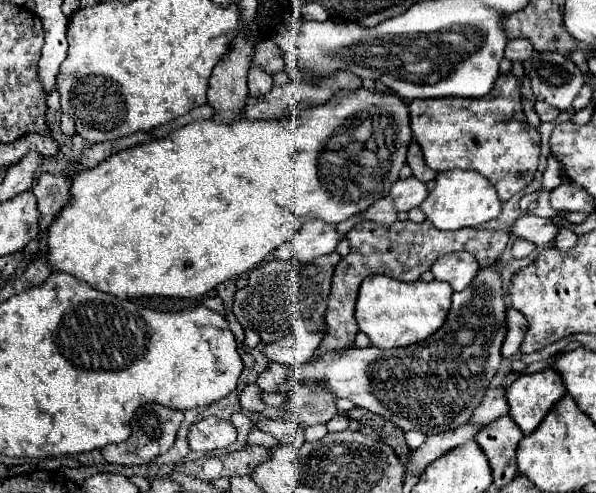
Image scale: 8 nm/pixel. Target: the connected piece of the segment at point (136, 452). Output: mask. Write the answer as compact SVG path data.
M148 403L144 407L140 407L132 421L130 421L130 427L132 427L132 433L130 433L130 439L122 441L122 443L116 443L116 445L106 445L102 449L102 457L108 461L108 463L116 463L116 465L142 465L142 463L148 463L152 461L154 457L166 453L174 439L176 439L176 431L180 427L184 419L184 413L178 411L178 409L172 409L172 407L162 407L160 403Z

